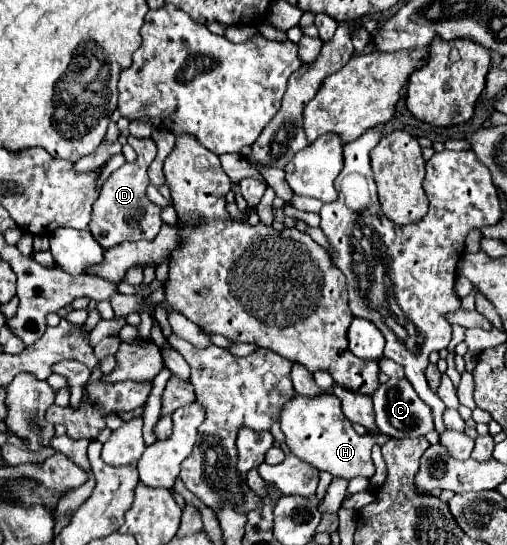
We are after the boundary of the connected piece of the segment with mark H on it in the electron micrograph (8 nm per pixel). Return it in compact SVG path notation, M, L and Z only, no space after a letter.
M296 394L284 404L284 414L280 416L280 428L286 436L286 446L294 456L308 462L318 470L326 470L338 478L354 476L374 476L374 462L370 458L370 448L376 444L372 436L360 436L348 418L344 418L340 400L334 394L318 394L316 398L304 398Z

